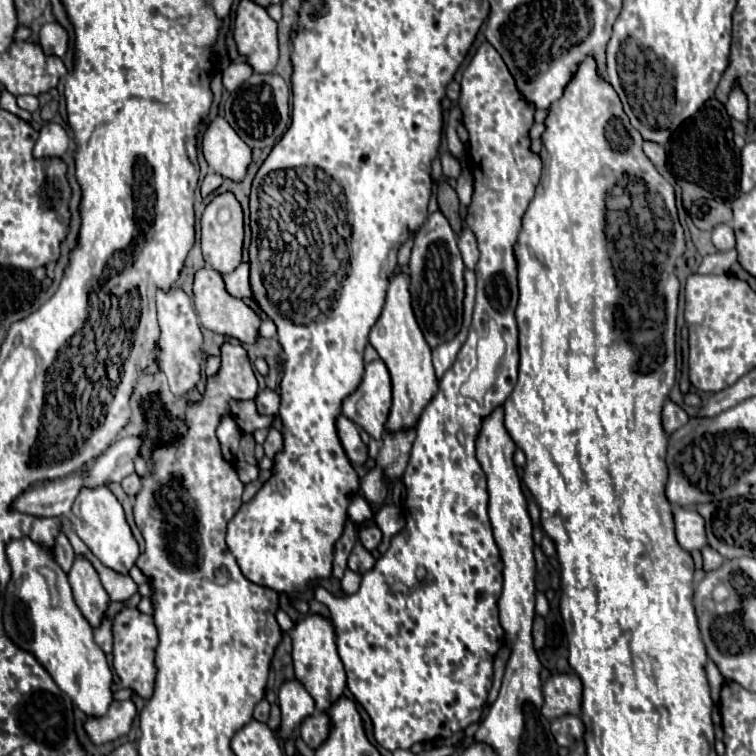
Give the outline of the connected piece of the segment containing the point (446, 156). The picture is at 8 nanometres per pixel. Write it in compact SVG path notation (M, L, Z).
M443 153L441 155L441 165L443 165L443 175L445 177L453 177L453 179L457 179L459 177L459 163L451 157L451 153Z

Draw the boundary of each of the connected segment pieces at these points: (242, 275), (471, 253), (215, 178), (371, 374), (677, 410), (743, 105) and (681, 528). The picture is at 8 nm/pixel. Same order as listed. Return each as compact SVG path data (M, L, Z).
M241 263L235 271L223 275L223 281L227 285L227 291L233 297L251 297L251 287L249 287L249 265Z
M465 227L461 237L459 237L459 249L461 249L461 255L463 255L463 261L465 261L465 267L467 269L475 269L477 265L477 259L479 259L479 249L477 249L477 241L475 241L475 235Z
M207 173L201 181L201 195L207 197L213 189L217 189L221 185L221 181L223 181L223 177L219 173Z
M381 359L365 365L359 387L343 399L341 411L357 427L365 429L373 439L381 439L391 407L391 379Z
M665 401L663 405L663 429L667 435L671 435L675 429L683 427L689 421L689 415L673 401Z
M733 89L725 109L727 109L729 117L733 117L737 121L745 121L747 119L747 97L745 97L745 93L741 89Z
M675 507L673 517L675 517L677 541L685 551L695 551L695 549L701 549L707 545L705 521L697 511Z

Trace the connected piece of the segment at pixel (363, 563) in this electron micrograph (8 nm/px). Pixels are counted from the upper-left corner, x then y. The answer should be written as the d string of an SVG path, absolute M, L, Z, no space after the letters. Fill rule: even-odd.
M355 543L351 555L349 555L349 569L355 571L355 573L367 573L375 567L375 559L373 555L361 545L361 543Z

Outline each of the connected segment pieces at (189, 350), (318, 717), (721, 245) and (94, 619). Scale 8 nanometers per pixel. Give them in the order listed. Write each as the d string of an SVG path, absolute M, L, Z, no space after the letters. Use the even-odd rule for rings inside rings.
M177 285L169 287L167 291L159 289L157 291L157 321L159 321L159 365L163 373L169 379L171 391L177 397L185 397L201 379L201 369L205 365L205 355L201 351L201 329L199 329L199 319L195 315L191 297L183 293Z
M315 711L313 715L305 717L301 723L301 739L311 749L317 749L319 741L323 741L323 737L327 737L327 729L329 729L327 715L323 711Z
M717 225L713 229L713 245L717 251L729 251L735 247L735 235L729 225Z
M75 555L73 567L69 571L69 583L75 595L75 603L79 605L85 619L95 627L101 621L103 609L109 605L109 597L99 581L89 559L83 555Z

